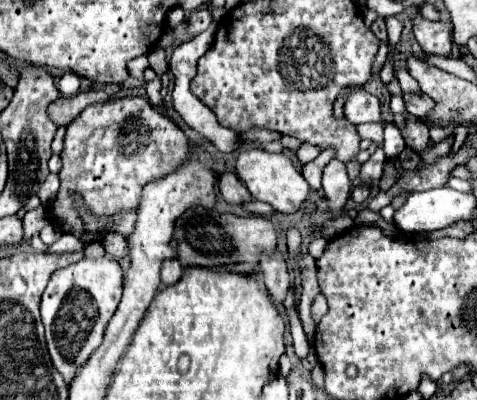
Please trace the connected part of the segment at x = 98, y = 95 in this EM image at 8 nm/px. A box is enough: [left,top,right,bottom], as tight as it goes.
[48,90,110,126]

